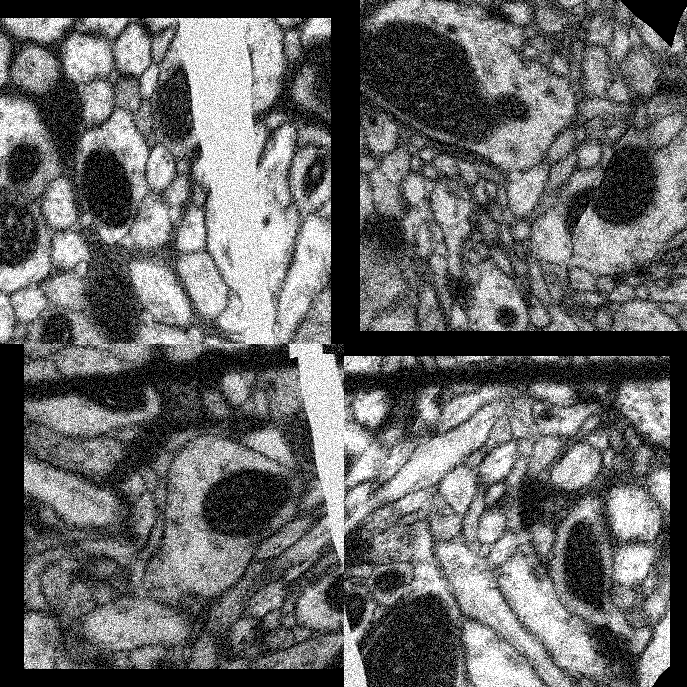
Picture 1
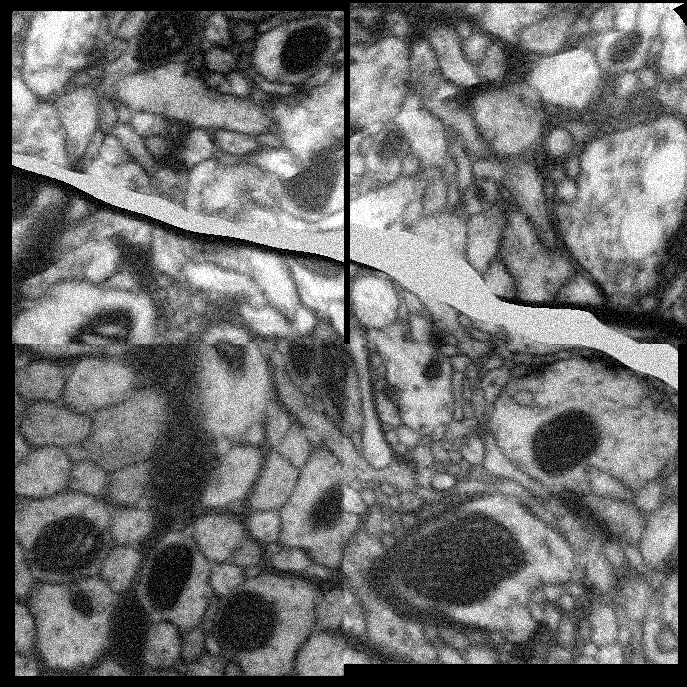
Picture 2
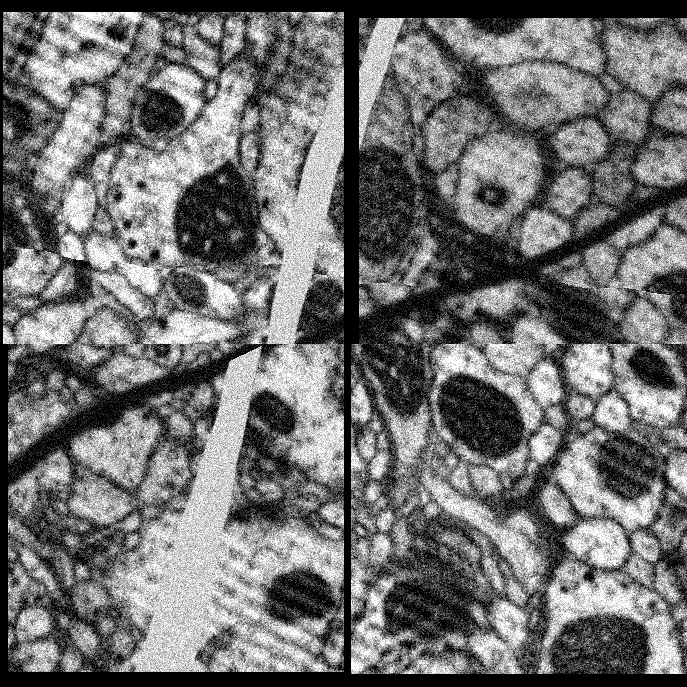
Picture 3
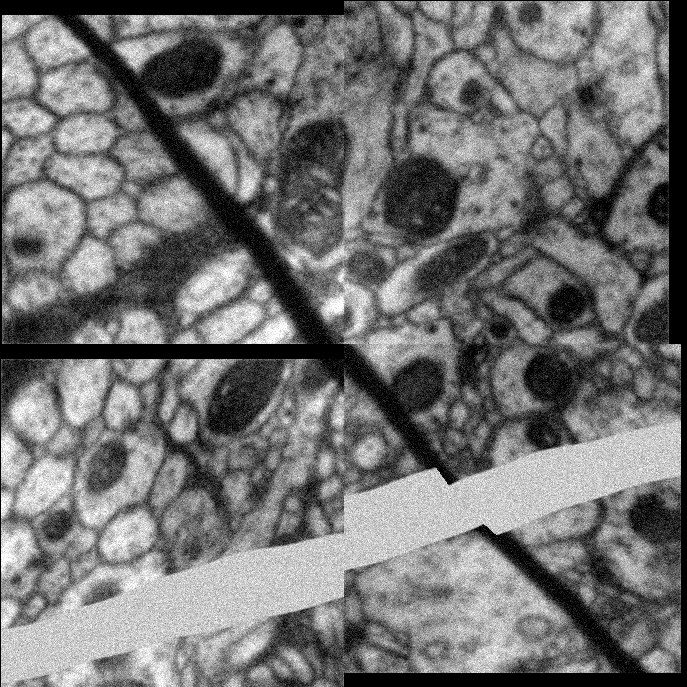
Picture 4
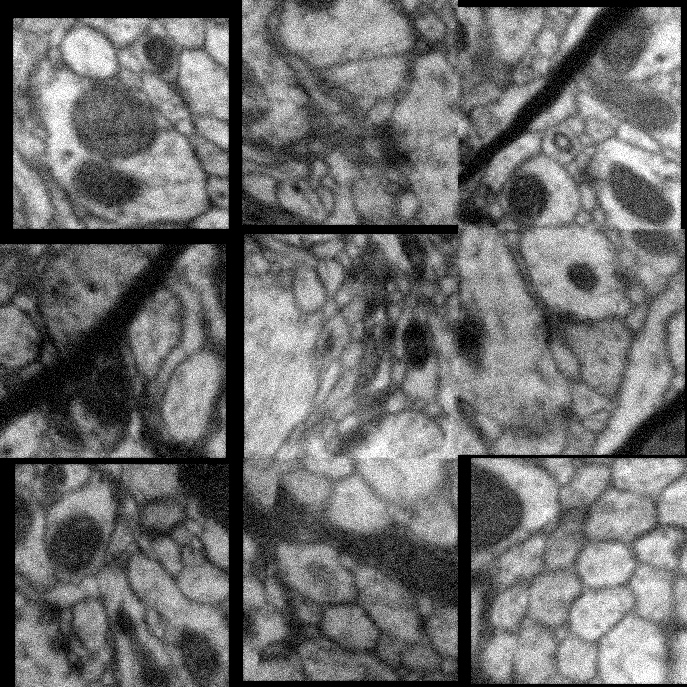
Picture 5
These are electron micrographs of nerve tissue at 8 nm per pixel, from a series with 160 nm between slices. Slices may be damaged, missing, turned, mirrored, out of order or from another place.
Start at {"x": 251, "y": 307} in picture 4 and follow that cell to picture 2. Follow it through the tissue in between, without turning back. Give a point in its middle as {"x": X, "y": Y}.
{"x": 276, "y": 484}

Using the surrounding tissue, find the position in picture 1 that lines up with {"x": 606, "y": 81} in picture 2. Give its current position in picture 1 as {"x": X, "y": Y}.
{"x": 652, "y": 497}

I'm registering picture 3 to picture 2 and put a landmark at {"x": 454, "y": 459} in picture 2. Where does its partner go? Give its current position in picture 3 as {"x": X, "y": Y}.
{"x": 359, "y": 519}

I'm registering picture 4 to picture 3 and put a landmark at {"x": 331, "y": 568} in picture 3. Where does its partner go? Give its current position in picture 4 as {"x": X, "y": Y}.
{"x": 402, "y": 580}

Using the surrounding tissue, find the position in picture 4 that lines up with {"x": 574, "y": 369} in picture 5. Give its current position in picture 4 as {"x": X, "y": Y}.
{"x": 559, "y": 100}

